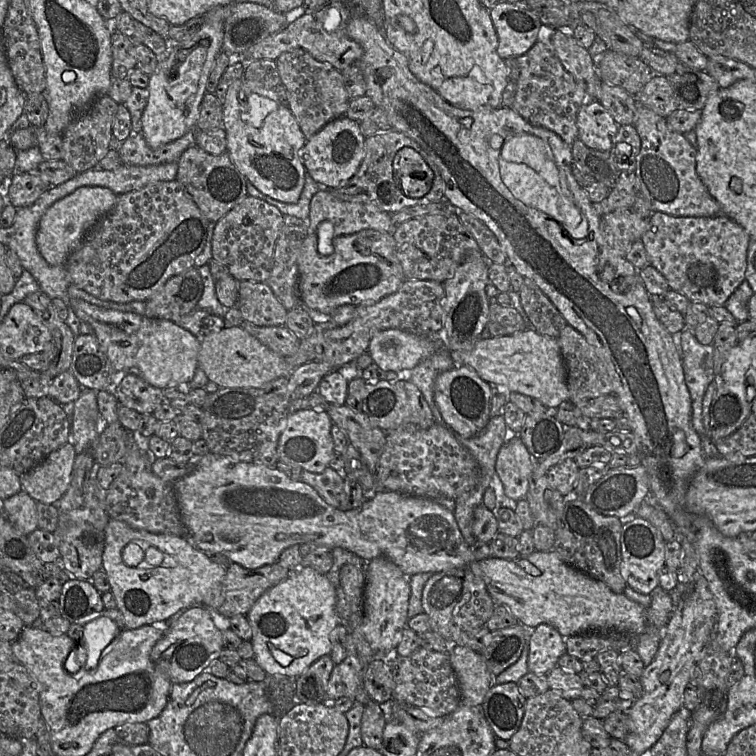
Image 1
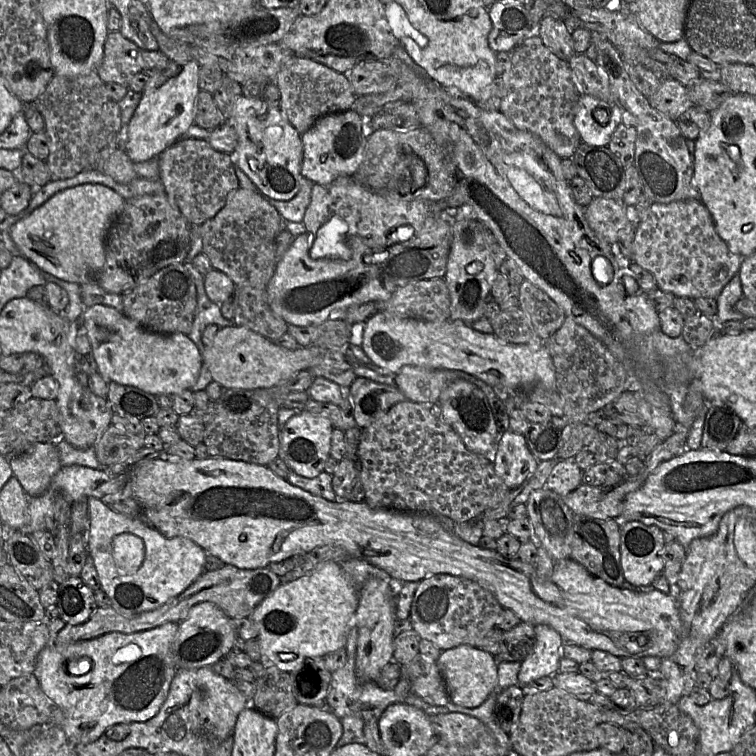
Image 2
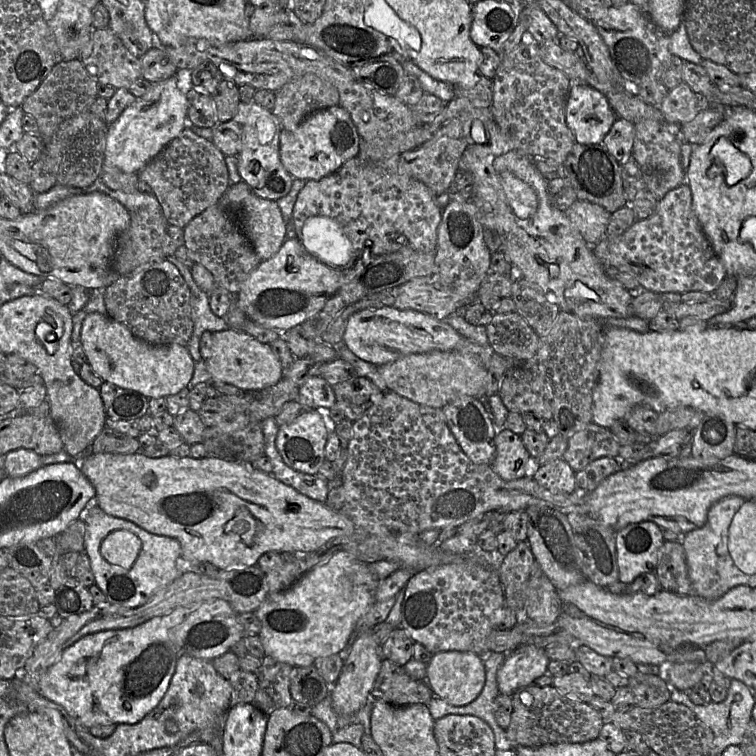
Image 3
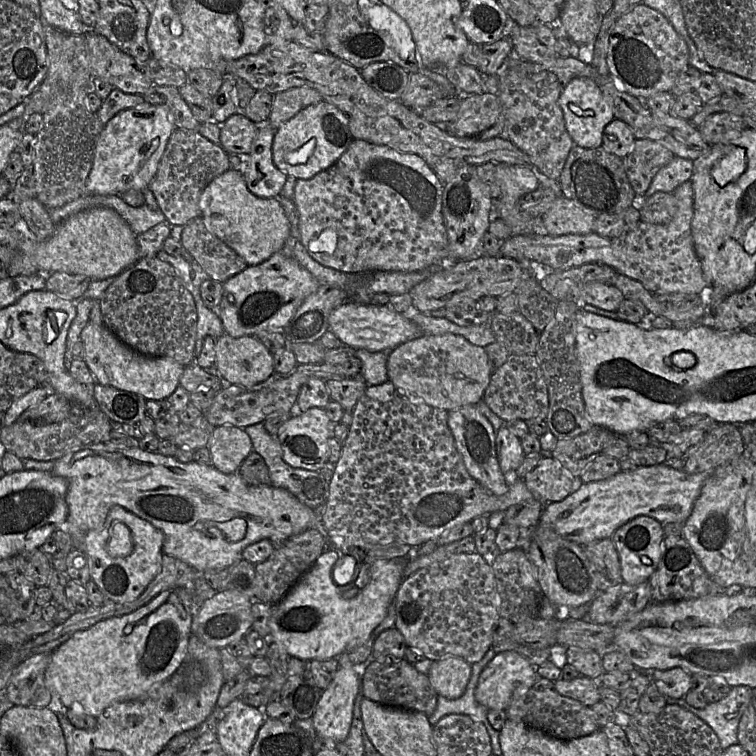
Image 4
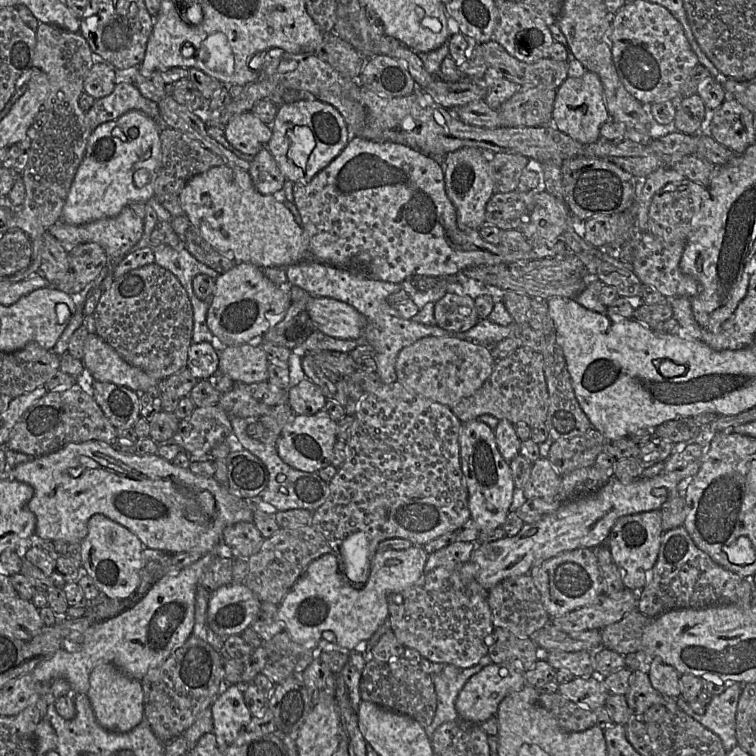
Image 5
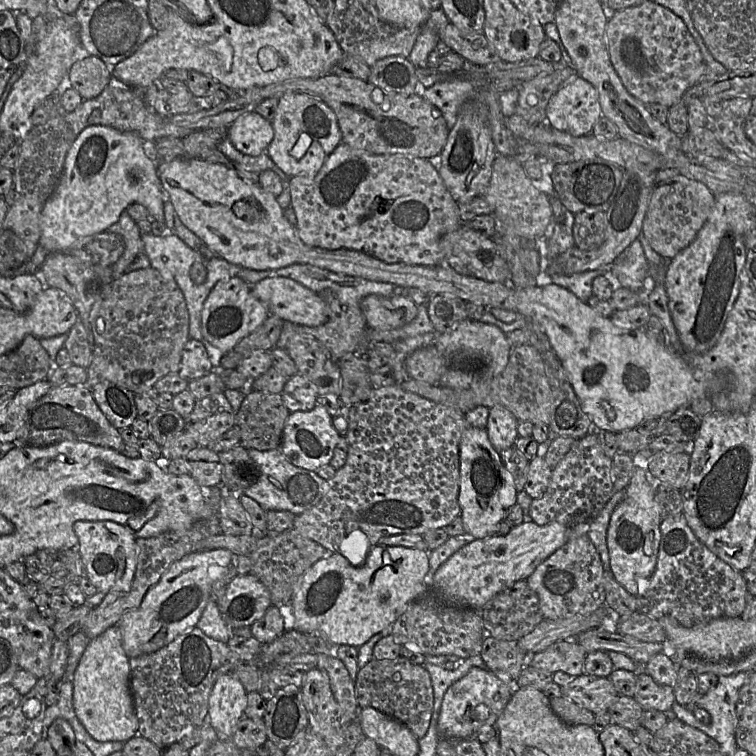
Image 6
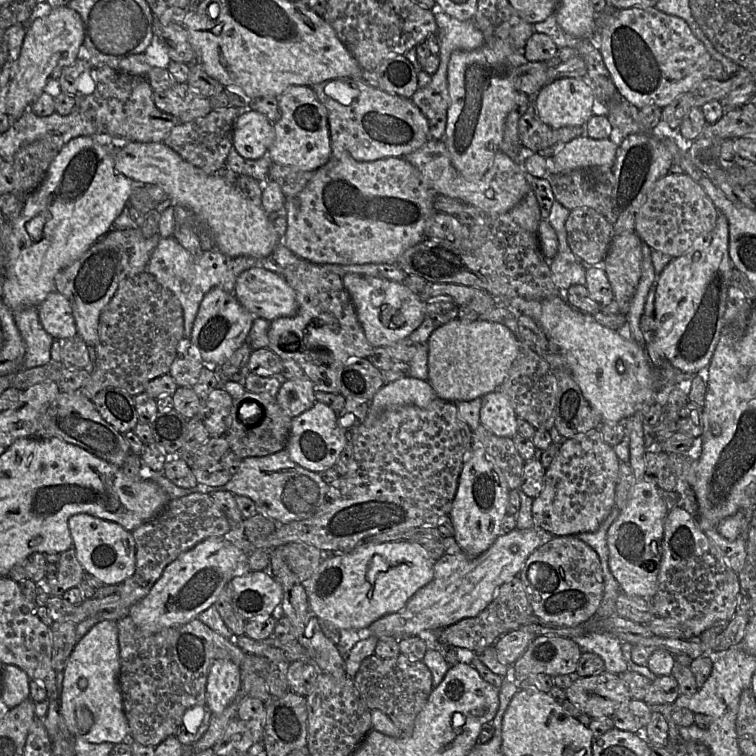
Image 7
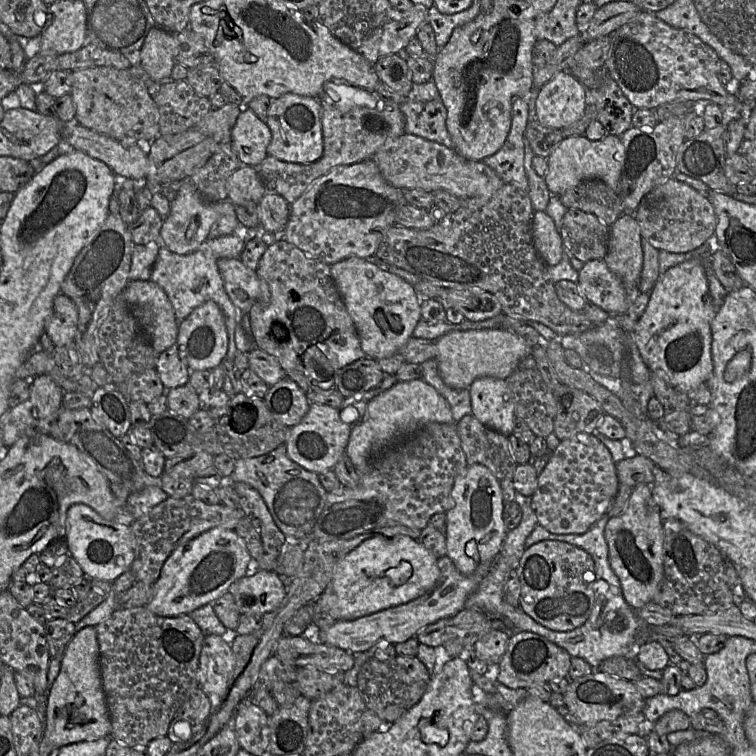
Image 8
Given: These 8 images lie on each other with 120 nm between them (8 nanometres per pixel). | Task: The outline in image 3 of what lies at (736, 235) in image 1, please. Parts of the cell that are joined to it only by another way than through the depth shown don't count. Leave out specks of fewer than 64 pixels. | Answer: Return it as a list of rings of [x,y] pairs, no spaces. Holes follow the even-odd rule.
[[[684,183],[669,192],[658,201],[654,213],[646,219],[636,220],[622,235],[610,240],[602,239],[592,246],[595,256],[603,266],[615,266],[634,277],[647,291],[656,293],[675,292],[683,294],[689,291],[713,293],[727,277],[727,271],[694,213],[692,193]]]

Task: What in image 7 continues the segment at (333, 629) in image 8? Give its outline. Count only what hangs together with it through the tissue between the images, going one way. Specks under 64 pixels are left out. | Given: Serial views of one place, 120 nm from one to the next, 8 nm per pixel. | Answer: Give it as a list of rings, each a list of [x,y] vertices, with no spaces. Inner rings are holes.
[[[537,527],[525,530],[515,528],[508,534],[501,534],[493,545],[478,557],[471,558],[462,551],[455,554],[445,554],[434,564],[434,577],[430,583],[418,590],[402,610],[385,615],[374,621],[367,628],[356,631],[357,640],[371,635],[378,639],[381,637],[400,639],[418,636],[422,631],[441,630],[464,618],[477,616],[493,601],[497,590],[502,584],[518,576],[528,556],[552,538],[551,534]]]

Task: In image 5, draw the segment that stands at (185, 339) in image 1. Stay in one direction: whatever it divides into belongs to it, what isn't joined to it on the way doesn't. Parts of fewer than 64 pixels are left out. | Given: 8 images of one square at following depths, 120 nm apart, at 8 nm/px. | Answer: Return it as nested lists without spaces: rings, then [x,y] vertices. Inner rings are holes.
[[[96,333],[85,340],[83,363],[96,381],[110,382],[138,393],[156,391],[161,380],[154,379],[142,369],[127,363]]]

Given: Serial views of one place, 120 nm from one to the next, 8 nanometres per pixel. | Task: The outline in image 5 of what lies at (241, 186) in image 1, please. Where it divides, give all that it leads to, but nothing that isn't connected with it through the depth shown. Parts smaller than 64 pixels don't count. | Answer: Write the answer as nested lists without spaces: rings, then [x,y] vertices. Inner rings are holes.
[[[171,127],[161,128],[160,140],[161,162],[154,196],[173,217],[185,216],[180,203],[182,189],[194,176],[213,167],[220,167],[225,162],[221,156],[205,148],[198,140]]]

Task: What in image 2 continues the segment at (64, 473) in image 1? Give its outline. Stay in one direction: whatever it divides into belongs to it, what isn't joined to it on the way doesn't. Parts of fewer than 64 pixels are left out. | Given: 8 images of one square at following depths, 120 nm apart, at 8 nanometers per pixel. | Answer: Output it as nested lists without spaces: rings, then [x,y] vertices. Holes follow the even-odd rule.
[[[55,442],[34,444],[8,458],[13,475],[30,497],[43,494],[62,468]]]

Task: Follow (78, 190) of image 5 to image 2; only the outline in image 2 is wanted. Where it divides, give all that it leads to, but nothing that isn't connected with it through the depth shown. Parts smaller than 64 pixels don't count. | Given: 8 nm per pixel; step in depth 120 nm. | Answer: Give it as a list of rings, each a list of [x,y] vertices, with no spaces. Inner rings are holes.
[[[195,60],[186,63],[169,61],[168,66],[149,78],[141,100],[128,124],[127,140],[123,147],[129,158],[142,162],[160,155],[194,124],[195,105],[200,91],[200,66]]]

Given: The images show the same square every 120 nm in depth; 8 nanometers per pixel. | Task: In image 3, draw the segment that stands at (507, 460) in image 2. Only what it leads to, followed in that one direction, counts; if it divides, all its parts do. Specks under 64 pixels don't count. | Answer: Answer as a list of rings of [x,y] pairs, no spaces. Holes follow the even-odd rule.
[[[501,429],[495,438],[496,454],[493,471],[506,481],[517,480],[531,472],[531,462],[521,436],[509,429]]]

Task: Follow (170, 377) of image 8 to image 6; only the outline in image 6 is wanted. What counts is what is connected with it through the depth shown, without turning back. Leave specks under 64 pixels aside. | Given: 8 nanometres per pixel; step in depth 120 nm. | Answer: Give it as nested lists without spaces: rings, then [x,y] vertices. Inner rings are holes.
[[[190,338],[184,346],[179,375],[191,381],[206,376],[213,370],[204,342]]]

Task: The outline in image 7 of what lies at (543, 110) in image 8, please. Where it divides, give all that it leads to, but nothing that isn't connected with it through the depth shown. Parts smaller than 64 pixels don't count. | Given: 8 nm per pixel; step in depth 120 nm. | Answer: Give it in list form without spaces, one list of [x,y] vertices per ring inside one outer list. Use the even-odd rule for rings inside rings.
[[[558,79],[536,95],[535,109],[540,120],[552,129],[585,127],[596,114],[594,90],[586,79]]]

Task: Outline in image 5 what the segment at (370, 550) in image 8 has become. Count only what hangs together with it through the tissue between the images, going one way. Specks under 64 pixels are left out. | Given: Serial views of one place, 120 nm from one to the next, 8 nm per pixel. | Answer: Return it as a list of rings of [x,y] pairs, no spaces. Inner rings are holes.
[[[411,546],[404,550],[378,550],[370,564],[367,581],[362,587],[351,583],[339,570],[339,555],[324,554],[312,561],[279,605],[278,617],[284,630],[297,643],[314,651],[349,653],[361,641],[368,641],[389,616],[389,596],[411,587],[424,573],[429,554],[423,546]]]

